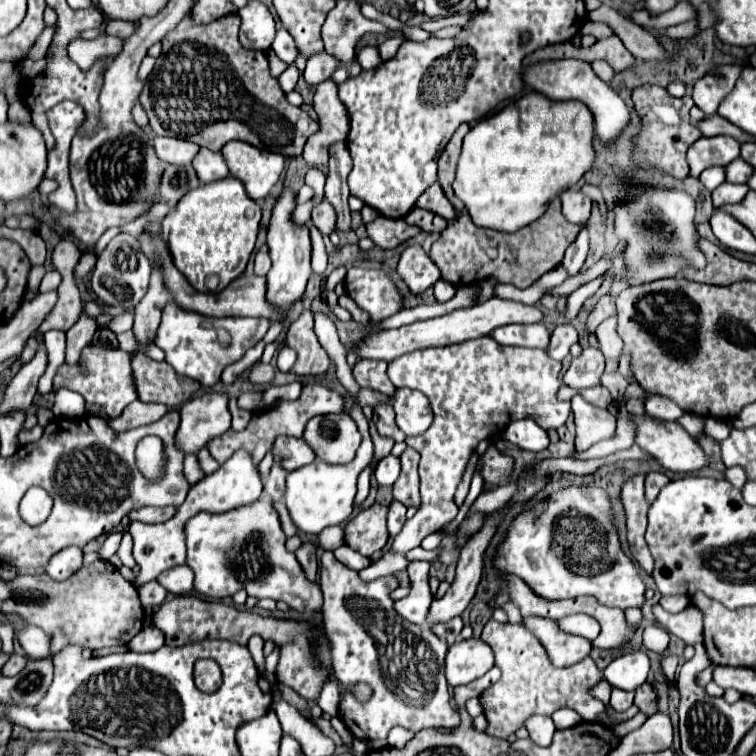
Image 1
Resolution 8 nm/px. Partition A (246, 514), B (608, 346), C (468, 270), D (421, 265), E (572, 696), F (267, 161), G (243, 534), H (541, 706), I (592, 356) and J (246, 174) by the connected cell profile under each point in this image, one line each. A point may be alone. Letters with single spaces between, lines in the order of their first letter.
A G
B
C
D
E H
F J
I

